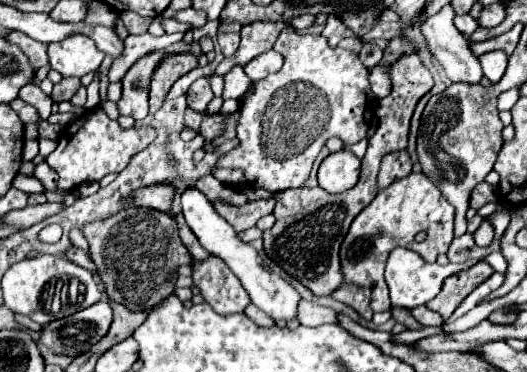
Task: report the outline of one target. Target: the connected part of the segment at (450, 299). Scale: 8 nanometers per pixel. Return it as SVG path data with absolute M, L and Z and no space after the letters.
M479 262L479 264L475 264L473 268L469 268L469 270L461 272L461 274L449 276L445 280L441 292L433 300L429 300L427 308L439 312L447 320L453 314L453 310L461 304L461 300L467 298L491 274L493 274L493 268L489 264L485 264L485 262Z

